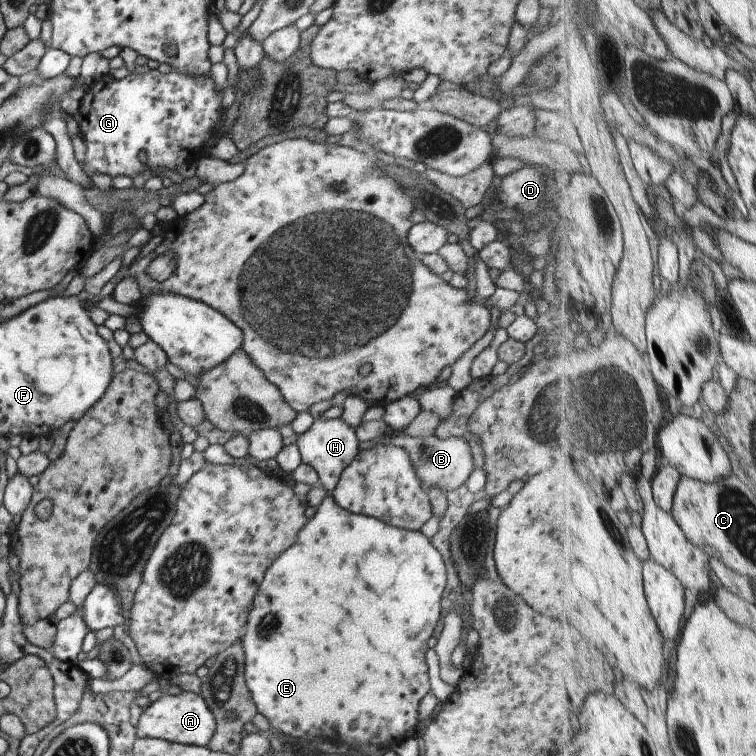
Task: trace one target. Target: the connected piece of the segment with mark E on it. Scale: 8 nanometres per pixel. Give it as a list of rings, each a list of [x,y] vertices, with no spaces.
[[[330,493],[322,500],[316,515],[310,518],[299,534],[298,542],[288,552],[281,553],[276,558],[276,562],[272,562],[266,568],[264,578],[252,602],[248,622],[243,629],[244,678],[255,708],[270,721],[270,725],[275,730],[304,742],[310,743],[315,738],[323,737],[330,740],[334,738],[340,743],[344,742],[348,747],[355,744],[370,744],[386,749],[394,748],[415,736],[421,727],[419,705],[424,696],[431,692],[429,682],[431,669],[428,669],[426,664],[426,650],[428,650],[426,642],[434,634],[434,628],[438,626],[437,622],[442,616],[441,600],[447,587],[447,565],[440,552],[431,544],[431,540],[419,531],[398,529],[376,518],[349,512],[336,504]]]

